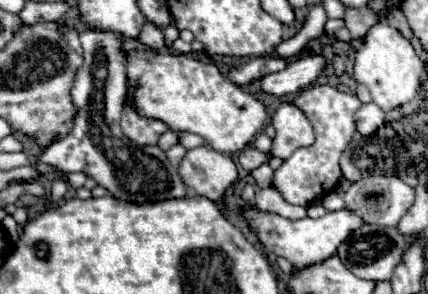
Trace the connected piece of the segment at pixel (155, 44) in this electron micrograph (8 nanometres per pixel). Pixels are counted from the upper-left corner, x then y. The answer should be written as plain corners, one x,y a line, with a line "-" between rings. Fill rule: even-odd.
146,22
146,24
142,26
142,32
140,32
138,40
140,40
144,46
152,48
152,50
160,50
160,48
164,48
164,46
166,46
166,44
164,44
162,28
154,26
152,22

